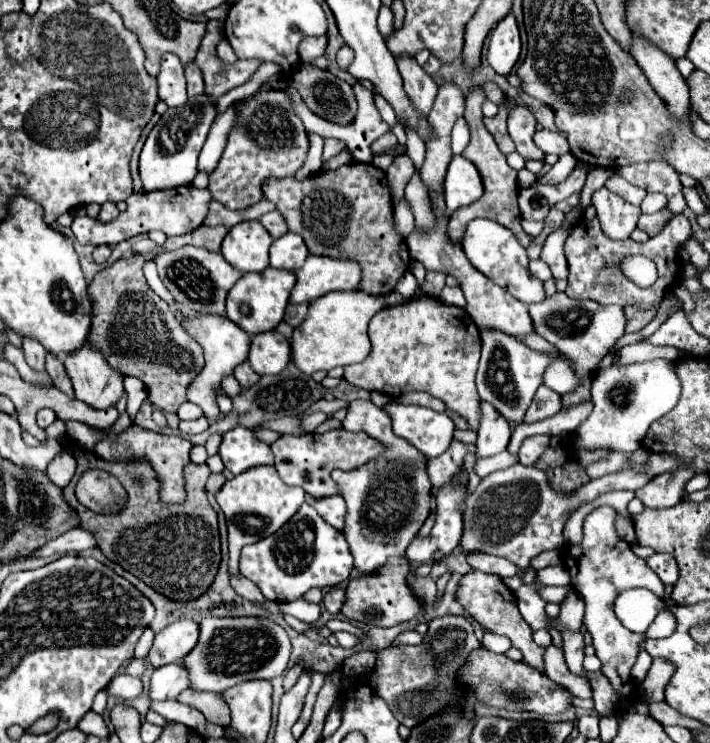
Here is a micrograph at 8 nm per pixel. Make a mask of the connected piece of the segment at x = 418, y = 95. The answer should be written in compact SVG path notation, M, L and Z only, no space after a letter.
M400 58L398 60L398 70L402 74L402 80L404 80L404 90L412 102L412 106L422 114L422 116L428 116L432 104L434 104L434 98L436 98L436 92L438 92L438 86L436 82L418 66L418 62L414 58Z

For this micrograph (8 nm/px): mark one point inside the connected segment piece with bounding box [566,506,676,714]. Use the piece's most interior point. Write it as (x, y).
(602, 566)

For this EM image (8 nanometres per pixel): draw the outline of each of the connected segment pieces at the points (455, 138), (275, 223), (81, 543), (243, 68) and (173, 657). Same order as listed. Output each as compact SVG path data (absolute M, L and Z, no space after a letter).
M458 118L458 122L452 128L452 150L454 154L462 154L462 150L468 146L470 142L470 130L464 118Z
M278 210L264 214L264 216L260 218L260 224L270 232L270 236L272 236L274 240L288 232L288 228L286 228L286 220L282 218L282 214L280 214Z
M76 528L76 530L70 530L62 536L58 536L56 540L50 540L48 544L44 544L36 552L32 552L28 558L48 558L48 556L54 556L54 554L64 556L64 554L82 552L82 550L88 550L88 548L96 548L96 542L92 540L90 532Z
M209 20L200 50L196 54L196 62L204 74L205 93L214 100L250 80L262 64L256 59L238 59L232 65L220 62L216 56L216 46L224 38L223 30L222 22Z
M176 620L154 636L148 660L154 668L178 664L196 646L198 624L194 620Z

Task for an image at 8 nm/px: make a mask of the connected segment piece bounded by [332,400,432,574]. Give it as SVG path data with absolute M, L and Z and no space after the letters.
M354 400L342 424L348 430L368 432L388 446L388 456L382 464L368 464L368 468L358 468L356 472L338 469L332 472L332 479L340 484L348 506L344 536L354 556L354 566L362 574L372 574L374 568L386 564L388 556L404 556L406 546L430 514L432 484L426 474L426 458L420 454L420 462L416 462L418 450L392 432L390 416L382 406L376 406L372 400Z

